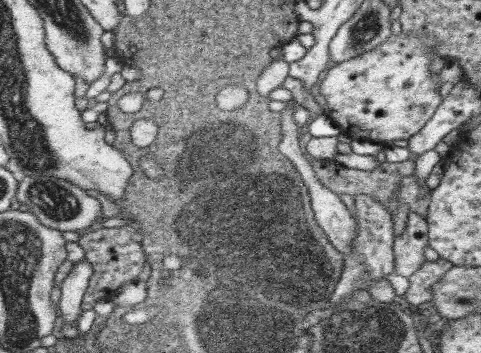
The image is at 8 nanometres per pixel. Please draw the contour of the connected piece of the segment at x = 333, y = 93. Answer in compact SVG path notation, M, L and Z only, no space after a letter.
M403 31L400 35L391 33L389 39L374 50L328 70L317 87L326 101L323 115L353 140L390 146L395 140L412 138L420 133L443 101L444 82L440 74L433 76L430 70L434 54L440 57L435 36Z

